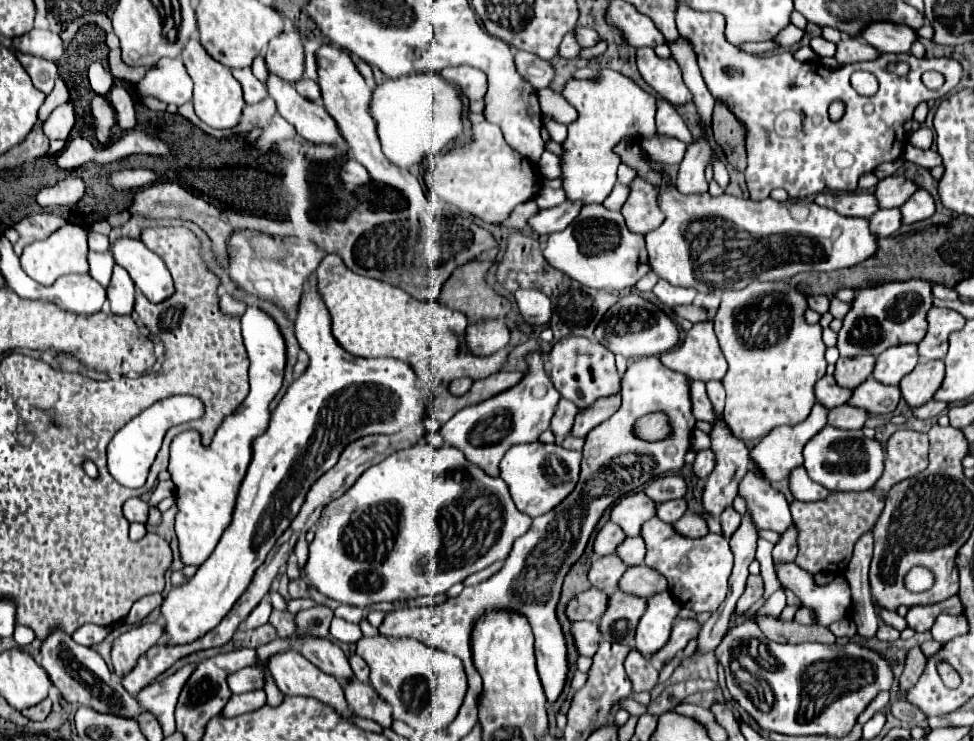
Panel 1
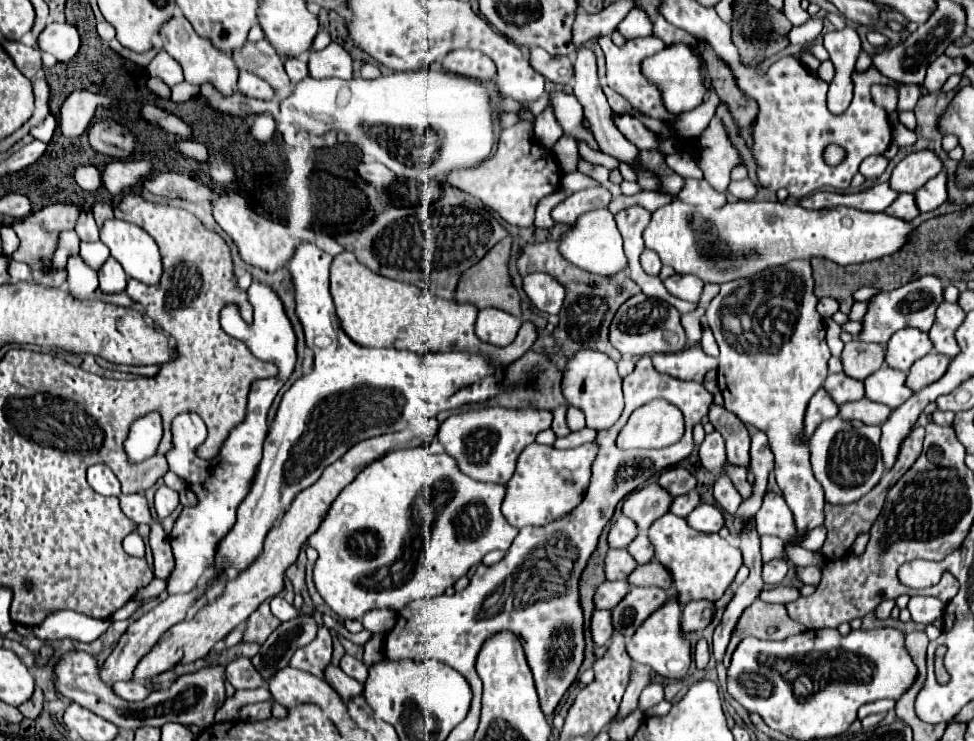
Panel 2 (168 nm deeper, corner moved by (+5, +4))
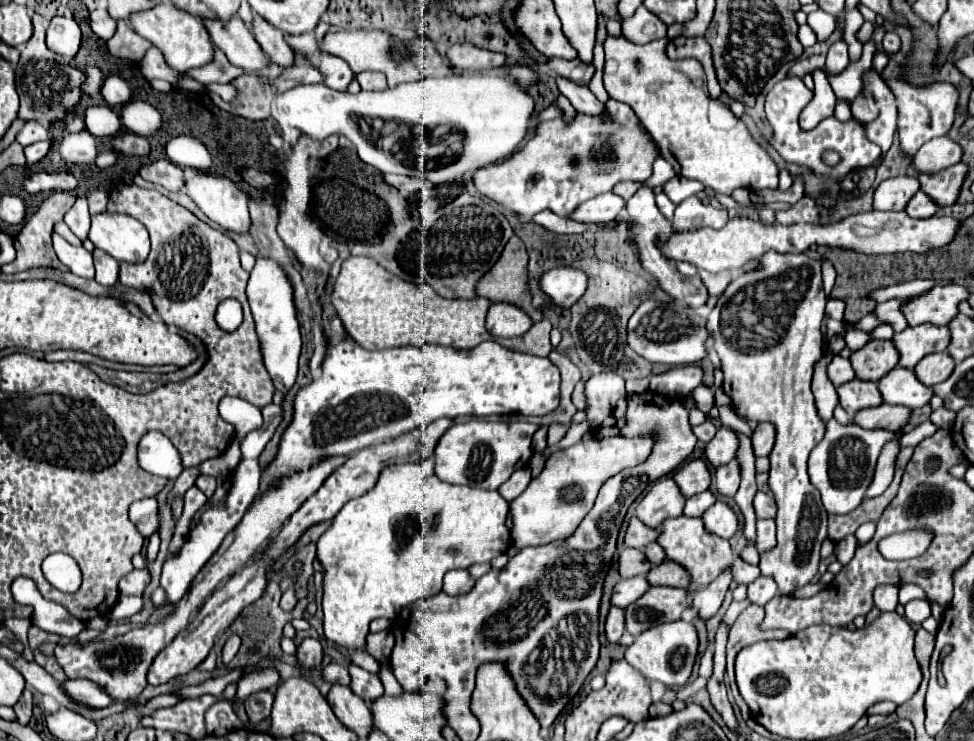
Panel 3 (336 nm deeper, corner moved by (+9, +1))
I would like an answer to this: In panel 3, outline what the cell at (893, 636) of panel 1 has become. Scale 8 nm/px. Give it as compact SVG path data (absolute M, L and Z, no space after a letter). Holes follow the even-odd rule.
M881 585L875 589L875 607L879 611L895 611L897 607L897 587Z

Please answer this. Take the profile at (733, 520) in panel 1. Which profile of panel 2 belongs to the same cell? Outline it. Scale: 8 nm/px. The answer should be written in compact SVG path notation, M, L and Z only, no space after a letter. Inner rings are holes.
M725 472L719 474L719 478L715 482L715 488L713 488L713 496L719 502L719 506L729 514L735 514L737 508L739 508L739 502L743 500L741 494L735 490L731 478Z

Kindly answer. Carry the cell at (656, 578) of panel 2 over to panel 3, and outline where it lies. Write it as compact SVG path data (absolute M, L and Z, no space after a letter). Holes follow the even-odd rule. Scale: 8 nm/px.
M663 561L661 565L655 565L645 577L651 585L667 585L667 587L687 587L689 585L687 573L683 573L681 565L675 565L673 561Z

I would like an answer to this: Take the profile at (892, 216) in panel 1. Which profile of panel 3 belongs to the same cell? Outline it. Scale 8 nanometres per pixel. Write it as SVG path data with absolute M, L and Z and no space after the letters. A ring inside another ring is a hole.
M917 191L913 195L913 199L907 203L905 211L911 213L911 217L917 217L917 219L925 219L925 217L933 217L937 213L937 205L923 193L923 191Z

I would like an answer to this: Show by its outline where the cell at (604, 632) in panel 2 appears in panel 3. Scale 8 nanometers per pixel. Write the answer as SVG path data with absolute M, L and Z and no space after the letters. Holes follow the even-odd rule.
M611 607L605 619L605 637L609 643L617 643L619 637L623 635L623 609Z

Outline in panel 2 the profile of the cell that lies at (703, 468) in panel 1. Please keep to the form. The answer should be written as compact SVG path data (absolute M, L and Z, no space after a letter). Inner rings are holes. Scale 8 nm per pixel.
M715 430L713 434L707 434L703 444L699 446L699 458L701 464L707 470L717 470L723 468L723 464L727 462L727 452L725 452L725 442L723 436Z

